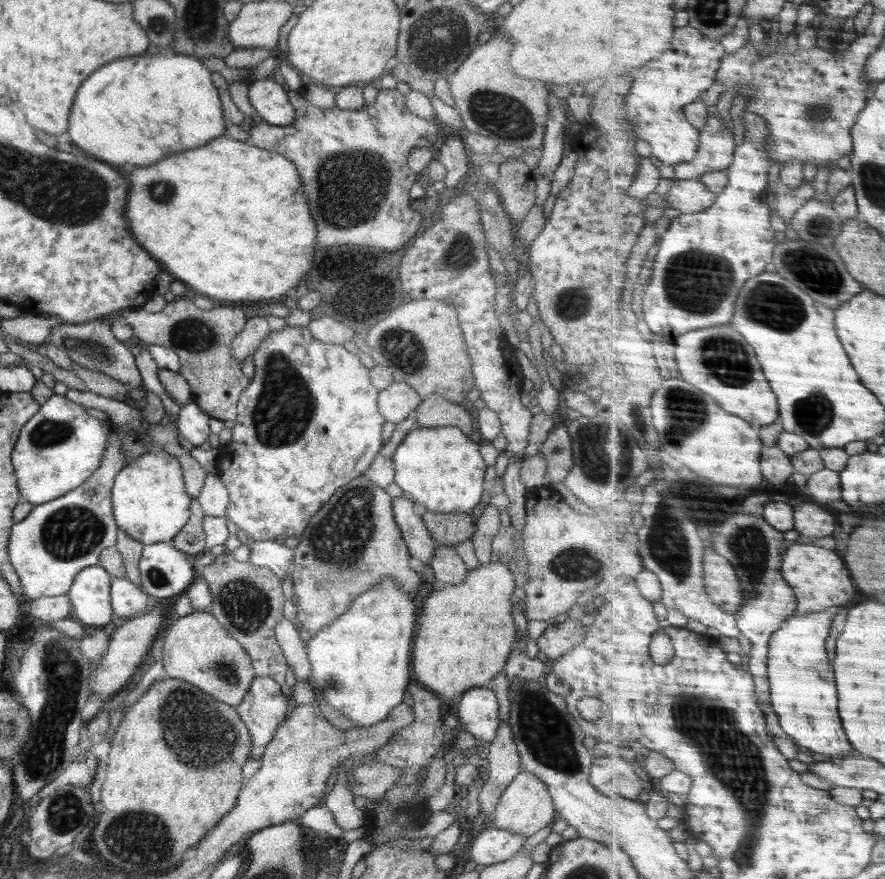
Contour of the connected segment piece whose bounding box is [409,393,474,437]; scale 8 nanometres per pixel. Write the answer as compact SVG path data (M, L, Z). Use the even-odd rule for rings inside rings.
M428 395L410 414L417 426L434 428L442 426L457 427L464 435L474 437L472 419L462 404L446 400L440 395Z

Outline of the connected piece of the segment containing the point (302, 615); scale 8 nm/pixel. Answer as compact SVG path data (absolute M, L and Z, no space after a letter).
M365 474L338 488L336 493L310 519L308 526L298 538L291 571L293 592L296 594L297 620L310 636L344 614L350 603L363 592L376 586L384 577L394 579L406 593L416 593L421 575L409 566L410 552L394 520L392 498L385 490L372 484Z

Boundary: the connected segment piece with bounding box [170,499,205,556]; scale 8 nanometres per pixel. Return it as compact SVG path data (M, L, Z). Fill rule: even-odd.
M196 499L192 500L189 509L190 516L188 522L173 538L170 545L184 554L195 556L199 552L205 551L205 534L203 531L203 518L205 514Z

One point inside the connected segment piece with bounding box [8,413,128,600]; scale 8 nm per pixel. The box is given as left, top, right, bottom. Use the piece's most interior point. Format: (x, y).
(47, 549)

